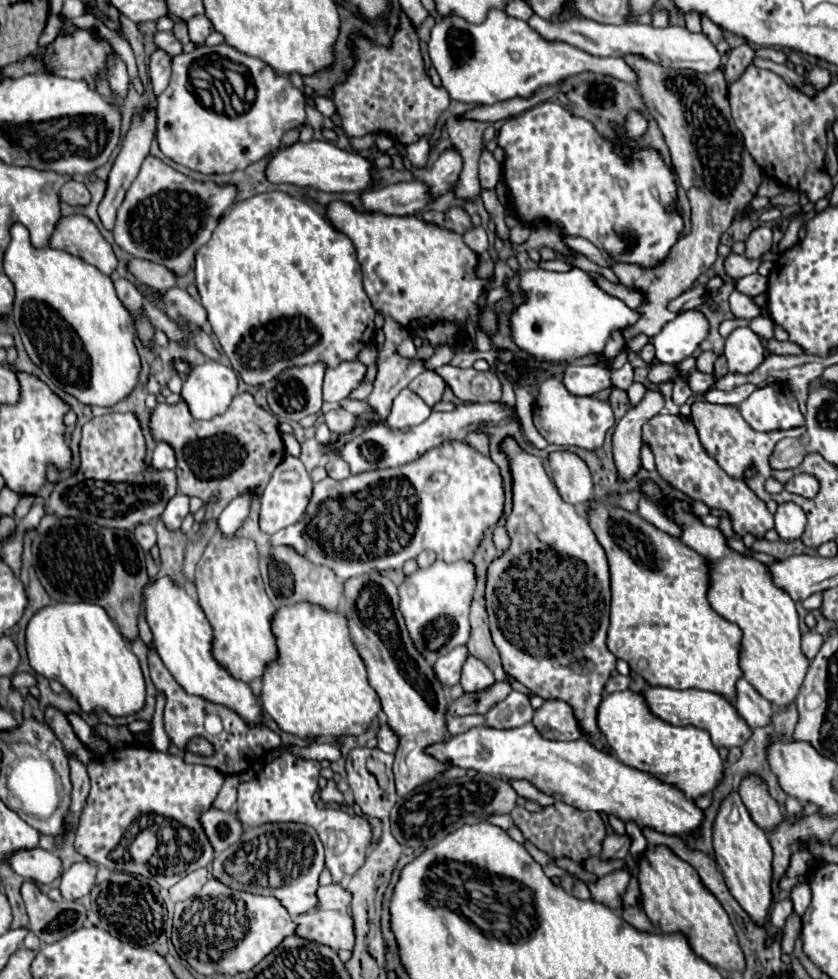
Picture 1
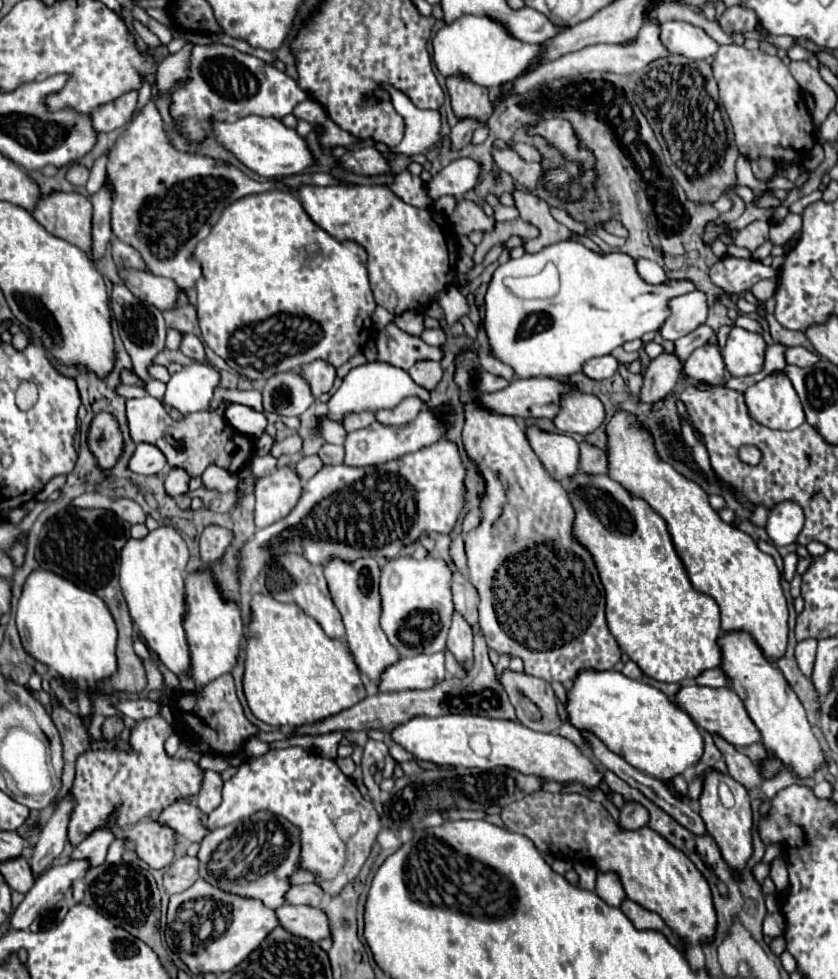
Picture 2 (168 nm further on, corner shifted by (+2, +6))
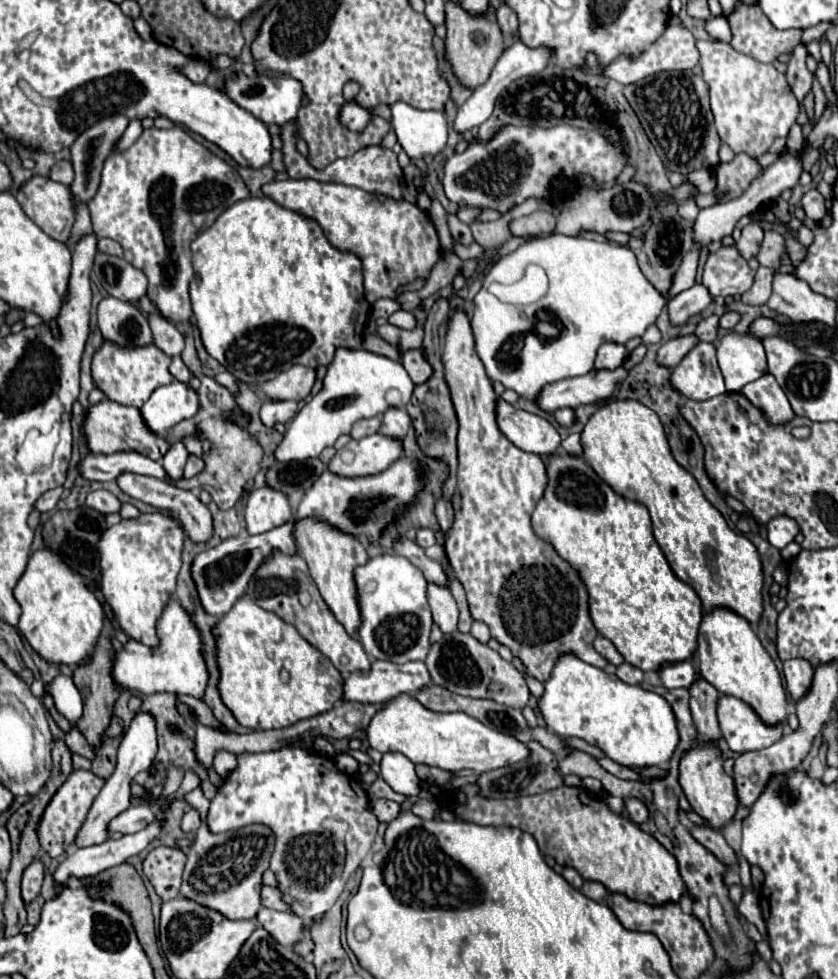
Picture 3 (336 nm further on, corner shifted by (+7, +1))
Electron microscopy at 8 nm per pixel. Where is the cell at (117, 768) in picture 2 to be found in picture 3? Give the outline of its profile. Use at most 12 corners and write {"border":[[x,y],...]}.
{"border":[[73,771],[37,827],[49,857],[63,855],[105,781]]}

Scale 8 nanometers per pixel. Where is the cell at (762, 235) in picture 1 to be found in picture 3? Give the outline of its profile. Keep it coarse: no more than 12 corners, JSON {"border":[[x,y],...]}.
{"border":[[749,223],[735,243],[745,259],[759,253],[763,229]]}

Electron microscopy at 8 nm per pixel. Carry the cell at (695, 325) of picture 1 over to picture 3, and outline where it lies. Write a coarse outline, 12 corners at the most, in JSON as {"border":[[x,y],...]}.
{"border":[[701,283],[677,293],[669,301],[669,317],[683,325],[711,303]]}

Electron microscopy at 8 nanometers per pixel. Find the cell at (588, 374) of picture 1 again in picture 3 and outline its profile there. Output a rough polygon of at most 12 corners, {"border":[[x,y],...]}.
{"border":[[603,343],[595,369],[615,369],[627,355],[621,343]]}

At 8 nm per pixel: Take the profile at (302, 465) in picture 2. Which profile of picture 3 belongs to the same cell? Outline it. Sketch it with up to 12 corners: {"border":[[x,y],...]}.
{"border":[[319,459],[275,463],[265,483],[295,511],[319,479]]}

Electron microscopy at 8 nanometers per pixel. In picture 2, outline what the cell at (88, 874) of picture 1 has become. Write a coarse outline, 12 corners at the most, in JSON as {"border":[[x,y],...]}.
{"border":[[110,828],[92,832],[80,842],[74,858],[86,858],[90,868],[104,864],[114,836]]}

